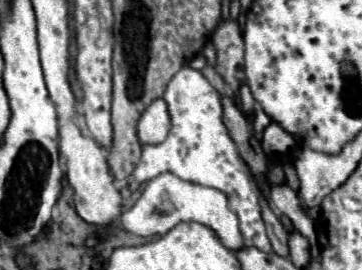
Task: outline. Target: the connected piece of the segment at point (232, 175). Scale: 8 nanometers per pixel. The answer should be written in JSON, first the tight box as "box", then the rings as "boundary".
{"box":[127,66,273,252],"boundary":[[[183,66],[167,84],[163,100],[167,102],[167,112],[171,118],[169,134],[161,144],[143,144],[139,166],[127,178],[131,190],[135,190],[141,182],[147,182],[165,172],[171,172],[181,180],[217,188],[231,196],[231,208],[239,216],[239,228],[245,246],[255,246],[261,252],[271,252],[273,248],[267,238],[265,224],[261,220],[257,186],[251,180],[245,162],[239,158],[237,148],[227,134],[227,128],[223,124],[223,106],[219,92],[207,82],[207,78],[201,72]]]}

